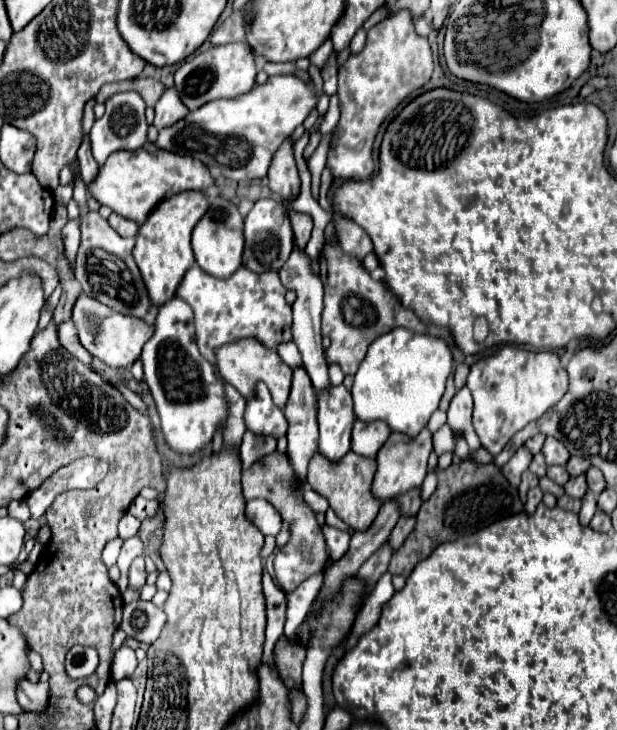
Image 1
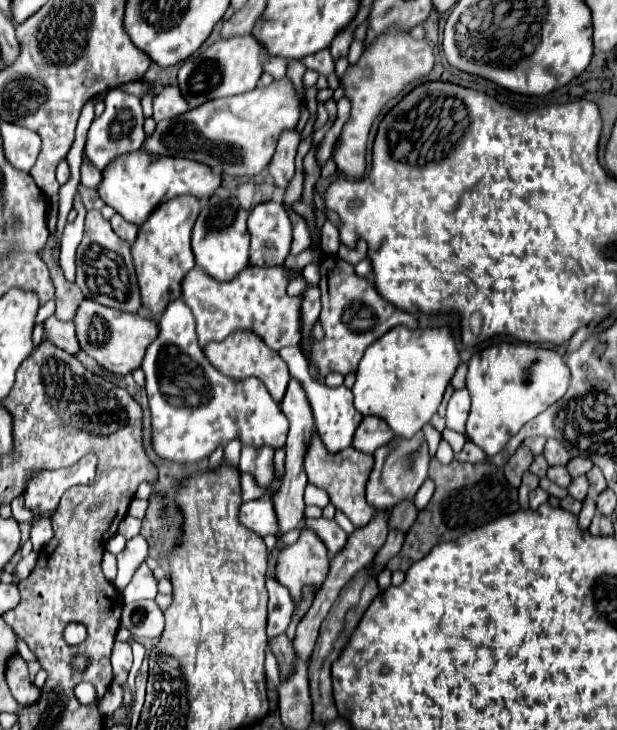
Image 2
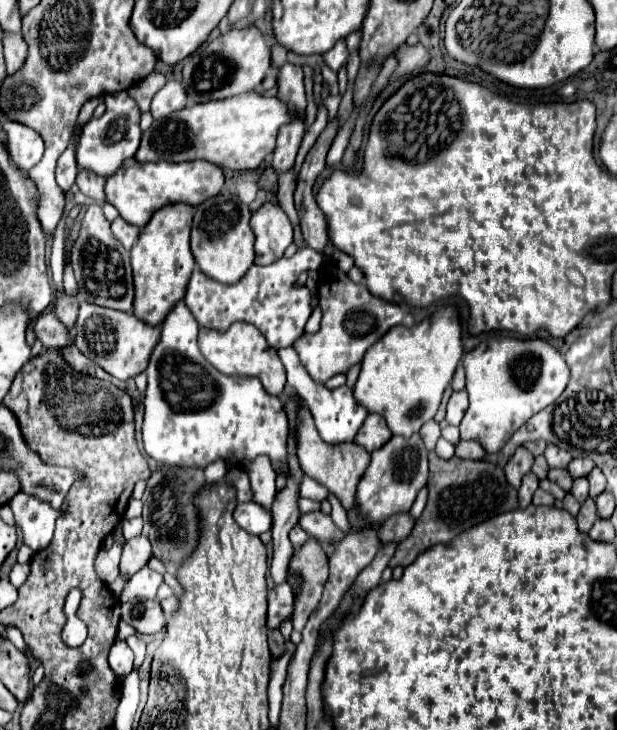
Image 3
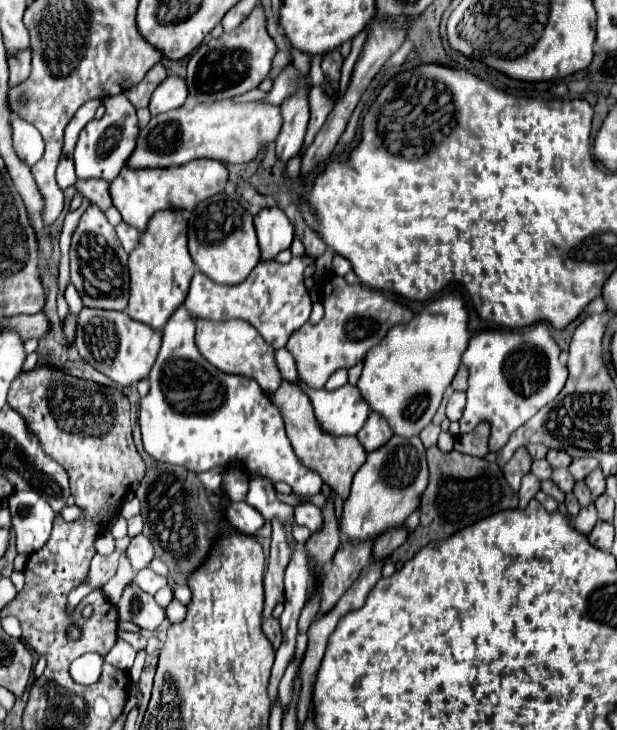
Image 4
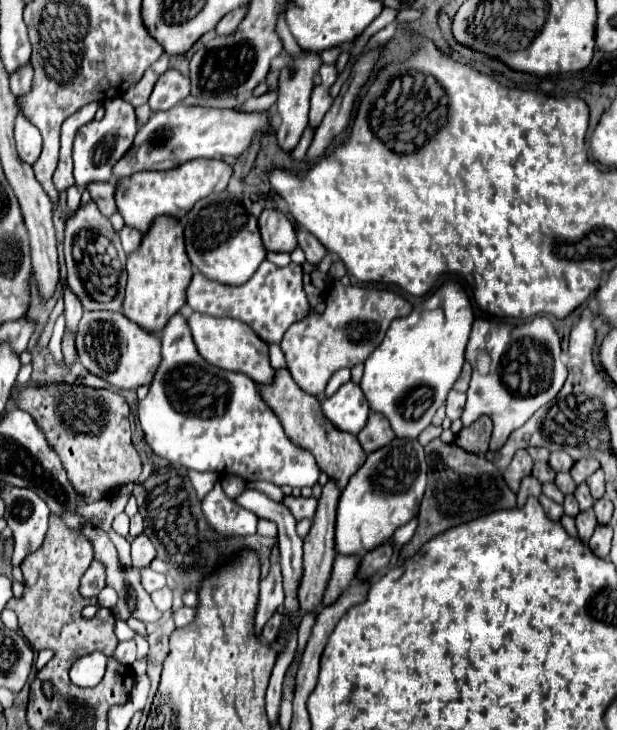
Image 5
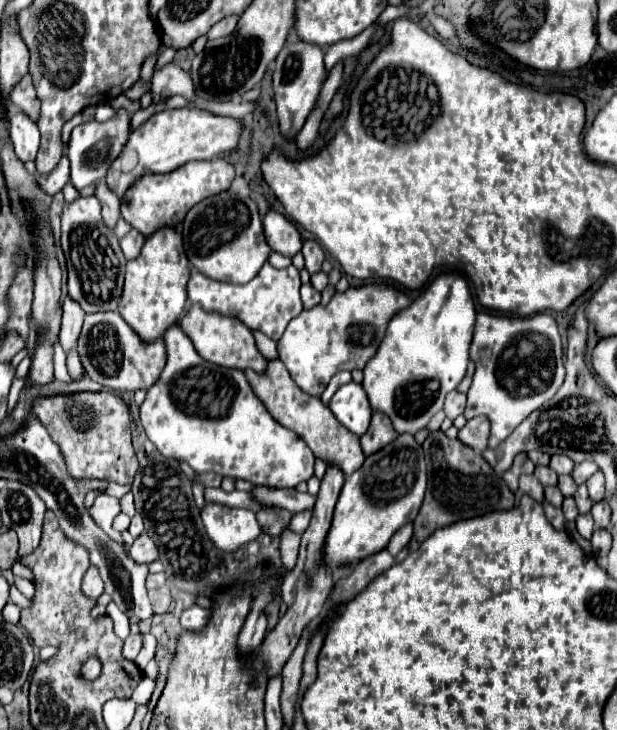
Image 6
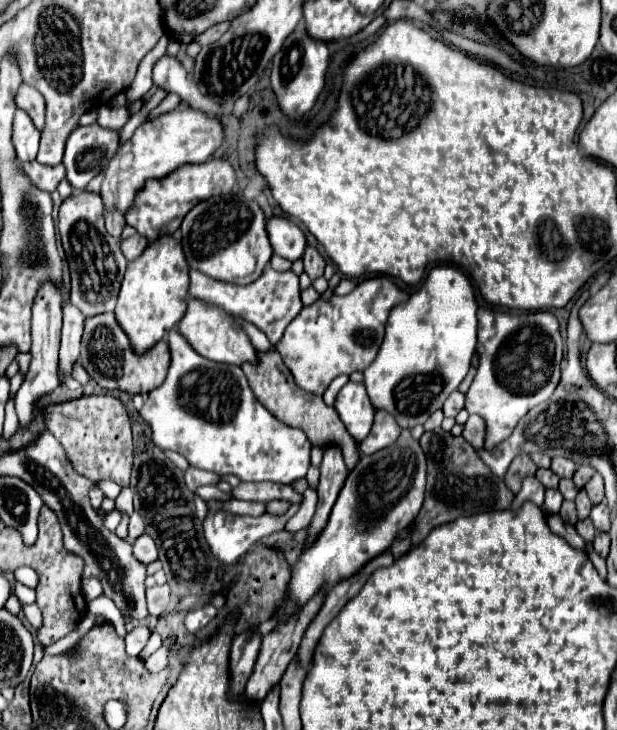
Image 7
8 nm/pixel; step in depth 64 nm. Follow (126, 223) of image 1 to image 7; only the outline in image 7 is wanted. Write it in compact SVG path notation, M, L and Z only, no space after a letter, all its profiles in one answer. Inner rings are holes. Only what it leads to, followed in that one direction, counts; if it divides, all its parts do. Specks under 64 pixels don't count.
M134 234L122 242L122 252L126 260L136 260L146 250L146 246L148 246L148 240L140 234Z

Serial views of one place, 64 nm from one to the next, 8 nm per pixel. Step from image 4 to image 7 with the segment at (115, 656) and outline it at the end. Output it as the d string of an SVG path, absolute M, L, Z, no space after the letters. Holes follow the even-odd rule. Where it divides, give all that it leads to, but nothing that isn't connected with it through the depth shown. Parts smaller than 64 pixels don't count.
M134 626L134 630L128 632L124 638L126 640L126 652L130 656L138 656L140 650L146 646L150 634L152 634L152 630L148 626Z

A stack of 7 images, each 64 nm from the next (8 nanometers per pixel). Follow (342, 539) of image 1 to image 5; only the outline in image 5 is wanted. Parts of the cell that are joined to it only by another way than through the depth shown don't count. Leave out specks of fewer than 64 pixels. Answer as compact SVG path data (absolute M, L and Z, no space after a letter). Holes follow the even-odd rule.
M288 494L284 496L282 504L294 514L296 520L302 520L302 518L310 518L314 516L314 506L318 504L318 500L314 500L312 496L310 498L304 498L304 496L294 496L294 494Z

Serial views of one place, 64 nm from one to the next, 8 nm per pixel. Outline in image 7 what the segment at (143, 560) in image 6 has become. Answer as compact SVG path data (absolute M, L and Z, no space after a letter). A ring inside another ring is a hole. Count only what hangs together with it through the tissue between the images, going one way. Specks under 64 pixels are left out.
M142 534L140 538L134 540L134 556L142 562L142 564L150 564L158 558L158 548L154 544L154 540L148 534Z

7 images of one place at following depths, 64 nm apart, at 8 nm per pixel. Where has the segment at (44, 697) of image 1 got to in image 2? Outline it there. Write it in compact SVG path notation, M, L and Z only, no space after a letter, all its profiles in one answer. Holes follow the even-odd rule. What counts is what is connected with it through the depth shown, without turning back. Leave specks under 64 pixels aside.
M14 654L14 656L8 658L6 682L8 682L12 696L20 704L20 708L36 702L38 696L40 696L40 690L28 678L28 664L20 654Z

